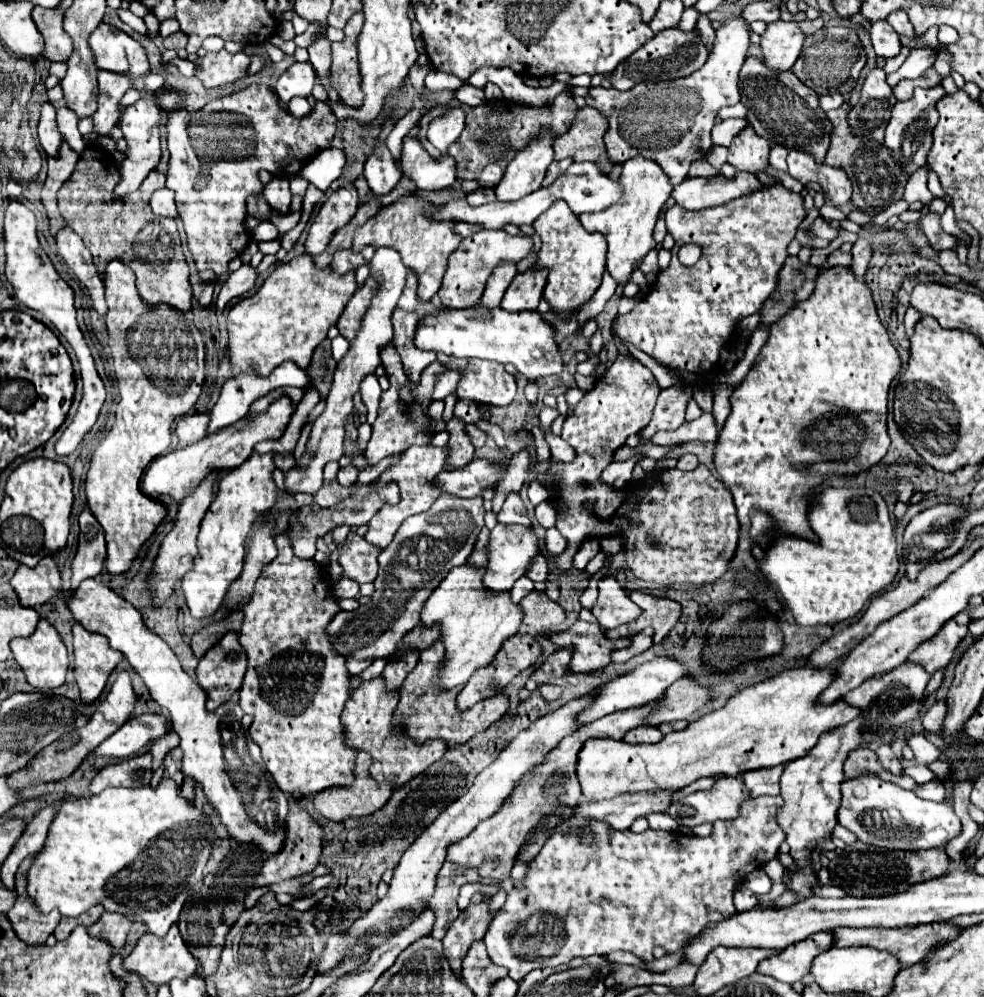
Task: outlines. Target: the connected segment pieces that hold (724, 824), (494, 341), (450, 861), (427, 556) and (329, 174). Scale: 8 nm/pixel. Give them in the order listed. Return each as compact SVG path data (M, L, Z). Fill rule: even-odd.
M755 797L747 799L739 817L731 821L715 821L709 837L683 835L679 831L633 833L631 829L617 831L601 821L591 821L593 843L583 843L581 827L567 833L553 833L537 857L527 865L529 871L523 879L525 889L511 889L505 907L493 917L485 945L493 963L509 969L509 977L521 981L537 967L557 967L569 963L573 957L607 955L623 949L631 951L643 961L651 961L653 949L659 943L667 953L675 953L689 939L697 937L707 925L719 923L735 913L733 891L753 871L775 859L779 845L785 841L783 829L775 821L775 813L783 805L781 797ZM541 915L547 915L547 929L543 929Z
M483 303L467 309L445 309L427 315L419 321L415 331L415 347L423 351L445 353L453 357L477 357L497 363L511 363L529 381L543 375L553 375L563 369L561 349L553 341L555 331L541 319L537 311L509 313L503 309L489 309Z
M645 705L643 709L627 709L623 713L611 713L611 717L603 717L599 721L593 721L591 725L583 725L583 729L577 729L575 733L567 735L551 753L547 753L545 761L537 767L537 771L529 783L519 783L513 789L513 793L503 801L503 805L499 807L499 811L495 815L491 815L487 821L481 821L463 841L455 843L455 845L451 845L451 849L447 849L447 861L443 863L443 869L439 871L437 889L435 889L435 895L431 897L431 907L435 909L435 915L437 915L435 933L433 933L435 939L441 939L445 935L445 931L449 929L451 921L459 915L457 895L459 895L461 885L481 883L487 877L507 879L511 873L511 867L515 863L515 853L519 851L525 835L541 821L541 817L551 813L551 809L555 809L557 805L575 807L581 803L583 795L581 795L579 781L575 777L575 763L577 763L577 755L579 755L583 743L587 739L621 739L623 733L641 725L649 713L651 713L651 705ZM557 771L561 771L565 775L569 773L567 785L547 787L547 779Z
M441 495L427 513L403 521L393 541L379 553L379 575L371 603L355 611L339 611L327 625L331 649L347 659L349 675L359 675L375 659L389 657L403 635L417 623L429 593L457 565L465 565L483 527L483 507L473 507L473 499ZM469 505L469 507L467 507Z
M329 147L320 151L313 161L309 161L303 167L301 177L307 179L309 183L313 183L317 189L327 191L329 185L341 175L341 169L345 167L345 164L344 151Z

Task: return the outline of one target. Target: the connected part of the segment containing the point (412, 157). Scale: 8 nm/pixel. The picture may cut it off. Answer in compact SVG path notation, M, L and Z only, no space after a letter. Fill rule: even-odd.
M405 137L403 139L403 161L401 161L403 173L409 175L419 189L423 191L441 191L441 189L449 189L455 183L455 159L451 155L441 155L439 159L431 159L421 145L417 143L417 139Z

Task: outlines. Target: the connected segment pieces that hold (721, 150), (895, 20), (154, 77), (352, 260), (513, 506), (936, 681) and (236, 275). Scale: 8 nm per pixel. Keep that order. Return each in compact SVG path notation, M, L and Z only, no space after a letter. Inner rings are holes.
M713 145L711 148L713 149L712 151L711 149L708 151L706 159L713 165L713 167L720 171L722 166L727 163L729 149L718 145Z
M895 11L895 13L891 13L891 15L887 17L887 21L889 21L889 25L891 25L897 33L907 35L907 37L915 37L915 31L911 29L909 17L907 17L903 11Z
M149 73L149 75L145 75L143 91L151 95L151 93L155 93L161 85L163 85L163 77L161 77L161 75L157 75L157 73Z
M337 251L333 255L333 261L331 261L331 269L333 273L337 275L343 275L343 273L349 273L349 271L357 271L357 267L365 265L367 261L363 259L361 253L351 253L351 251Z
M511 493L505 503L503 503L503 509L499 511L497 515L497 521L499 523L521 523L525 527L531 527L531 519L527 517L527 511L525 511L525 505L521 501L519 495Z
M942 669L937 670L931 677L931 681L927 683L927 687L925 687L925 699L929 699L941 685L943 685L944 673Z
M251 245L241 253L241 261L243 261L243 265L237 269L237 271L233 271L231 275L229 275L229 279L223 283L223 287L221 287L221 293L219 293L219 297L217 297L217 307L225 307L227 305L227 301L231 301L233 297L239 297L239 295L243 295L243 291L249 291L253 285L255 285L255 279L257 279L257 269L255 267L251 267Z

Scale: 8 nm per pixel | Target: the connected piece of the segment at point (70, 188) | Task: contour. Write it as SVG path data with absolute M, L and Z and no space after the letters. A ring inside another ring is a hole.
M87 147L73 175L63 183L63 189L59 189L61 215L87 245L87 249L93 255L93 263L101 275L105 273L109 261L121 259L137 275L137 291L145 303L167 303L173 309L189 311L193 299L189 285L189 265L181 251L177 225L173 223L173 219L169 225L167 219L153 215L147 197L143 203L129 201L125 205L123 201L119 201L111 205L111 189L115 181L117 165L111 159L107 159L103 151Z

